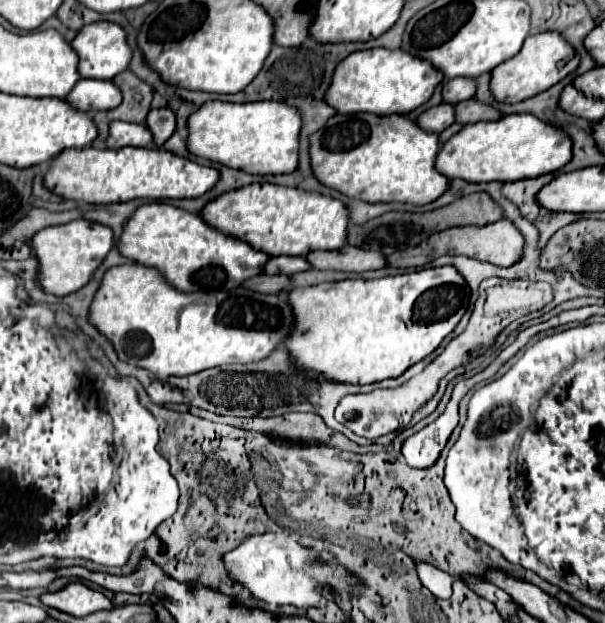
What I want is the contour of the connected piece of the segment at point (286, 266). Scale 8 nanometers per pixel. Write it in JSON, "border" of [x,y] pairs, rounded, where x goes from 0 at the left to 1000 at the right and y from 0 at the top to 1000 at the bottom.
{"border":[[[455,411],[451,417],[441,421],[438,437],[441,440],[491,440],[517,430],[504,414],[498,411]]]}

